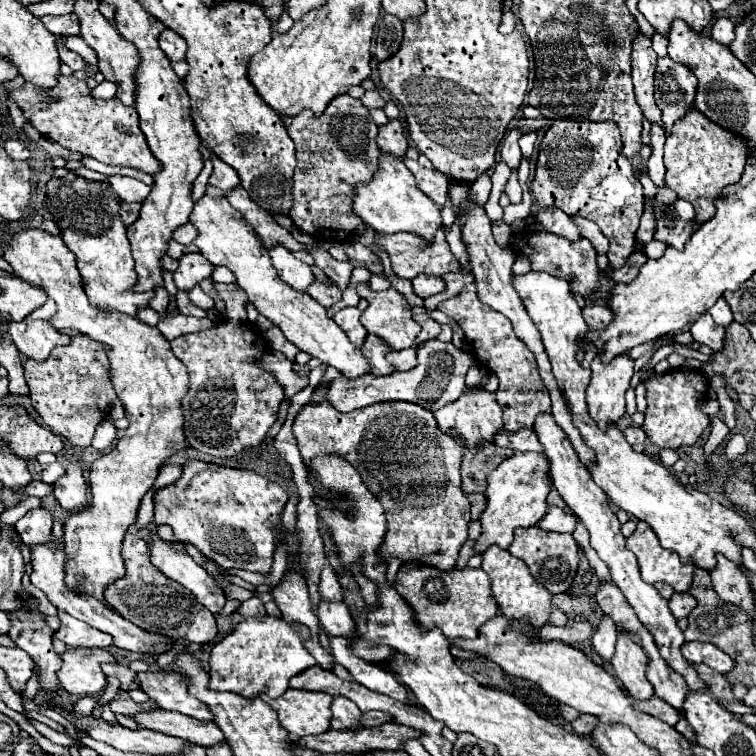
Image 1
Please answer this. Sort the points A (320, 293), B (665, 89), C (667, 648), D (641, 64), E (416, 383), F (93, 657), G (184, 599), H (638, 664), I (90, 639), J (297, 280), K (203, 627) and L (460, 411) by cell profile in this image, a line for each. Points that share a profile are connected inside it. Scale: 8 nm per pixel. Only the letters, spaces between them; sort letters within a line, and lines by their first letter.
A
B
C
D
E
F
G K
H
I
J
L

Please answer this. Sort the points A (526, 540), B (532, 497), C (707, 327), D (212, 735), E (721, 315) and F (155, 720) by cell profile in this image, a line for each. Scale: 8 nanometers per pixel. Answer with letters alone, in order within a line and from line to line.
A
B
C
D F
E

